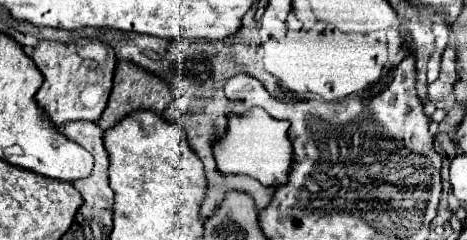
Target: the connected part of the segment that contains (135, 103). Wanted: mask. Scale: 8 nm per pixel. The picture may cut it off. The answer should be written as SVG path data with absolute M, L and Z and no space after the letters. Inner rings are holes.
M120 62L116 72L114 72L114 88L112 88L108 106L102 112L102 118L98 120L98 126L102 128L102 132L106 132L108 128L116 126L122 118L126 118L128 114L138 112L138 110L152 110L156 114L162 114L172 104L172 100L174 100L174 96L172 96L168 84L164 84L160 78L152 76L150 72L144 72L142 68L136 68L134 64ZM166 100L168 100L168 104L166 104Z

